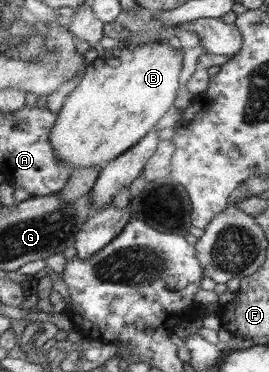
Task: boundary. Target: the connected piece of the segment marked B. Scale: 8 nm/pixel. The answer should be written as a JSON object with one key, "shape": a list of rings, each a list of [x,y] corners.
{"shape":[[[175,40],[165,43],[148,42],[131,49],[104,51],[93,65],[84,71],[81,82],[67,95],[59,112],[59,119],[50,139],[55,154],[61,162],[67,162],[71,169],[103,167],[121,153],[143,139],[159,120],[169,111],[179,91],[179,76],[184,51]]]}

